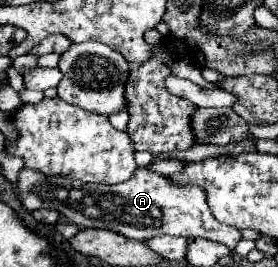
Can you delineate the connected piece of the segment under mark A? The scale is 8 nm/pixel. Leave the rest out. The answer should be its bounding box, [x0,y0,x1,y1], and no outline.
[18,168,242,250]

